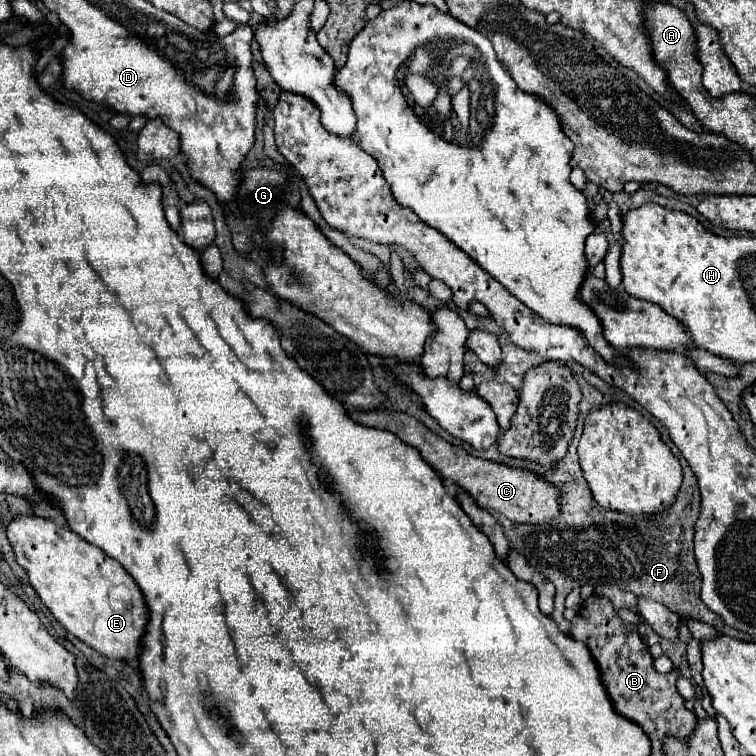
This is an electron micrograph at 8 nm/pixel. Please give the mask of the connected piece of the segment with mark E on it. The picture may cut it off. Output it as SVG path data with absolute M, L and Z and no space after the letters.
M17 516L7 526L7 538L15 550L17 562L27 570L31 586L51 610L57 622L75 638L113 660L137 660L141 654L141 640L145 636L149 610L137 582L125 572L125 568L111 560L101 548L89 544L69 528L61 528L51 520L39 516Z

